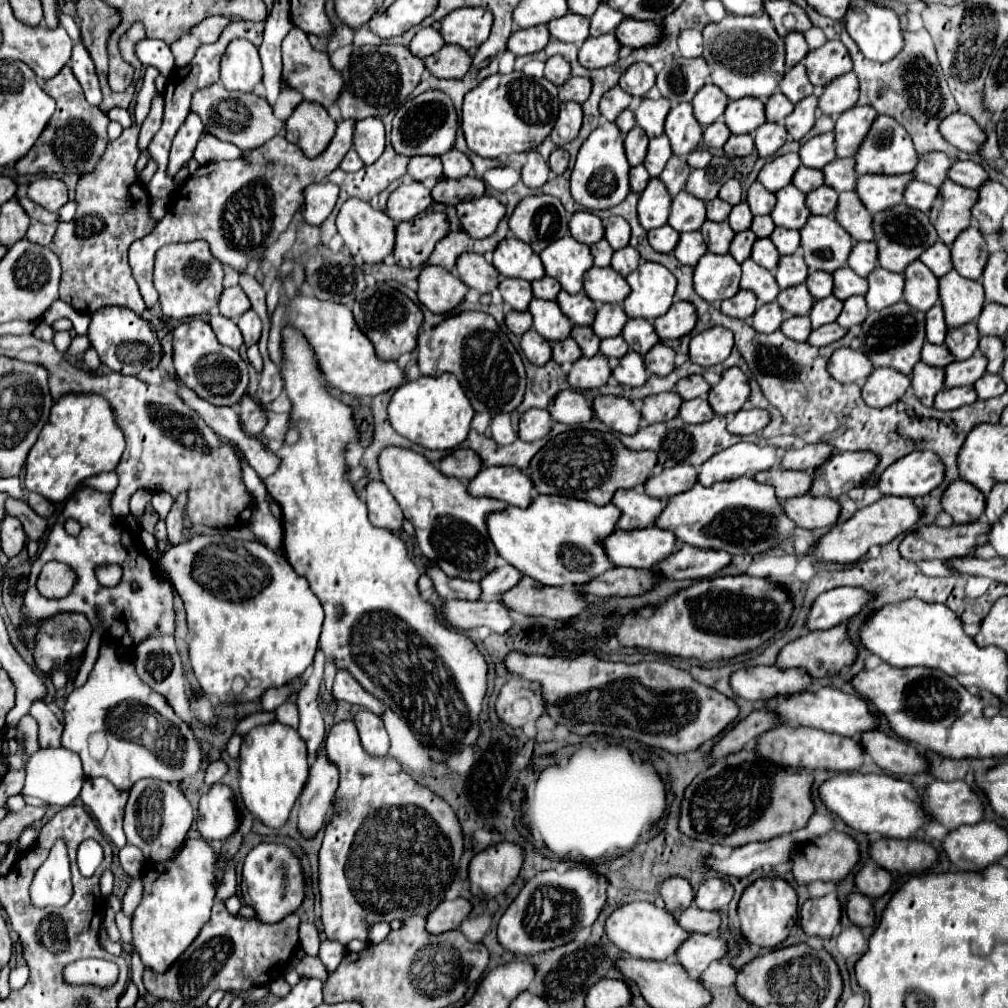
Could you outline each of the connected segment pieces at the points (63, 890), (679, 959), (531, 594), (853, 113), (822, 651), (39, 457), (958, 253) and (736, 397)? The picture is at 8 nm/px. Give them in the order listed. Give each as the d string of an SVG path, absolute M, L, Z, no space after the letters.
M62 839L54 843L48 859L40 865L30 885L32 903L38 907L46 905L66 905L72 897L70 883L70 859L68 849Z
M690 935L676 949L676 963L684 965L686 973L702 973L714 959L726 955L726 943L714 935Z
M522 575L520 585L516 585L516 589L508 589L500 601L512 611L534 617L542 615L548 619L570 619L588 607L576 587L548 587L532 581L528 575Z
M856 105L838 117L836 127L834 127L838 157L852 157L856 153L858 145L866 137L876 115L878 113L872 107L858 107Z
M836 625L828 631L810 631L794 641L790 641L788 645L784 645L776 657L776 667L780 669L794 669L800 667L806 673L812 673L812 677L828 677L838 673L844 665L850 665L856 659L856 645L848 639L846 635L846 627L844 625Z
M66 393L52 405L48 423L40 431L26 459L26 489L50 501L66 501L80 481L102 471L114 471L124 451L124 433L116 425L112 405L104 397Z
M972 227L964 229L956 237L950 251L952 251L954 271L958 271L966 279L980 279L988 259L988 249L986 249L984 237L976 229Z
M730 367L722 373L720 383L710 389L708 403L712 405L714 413L730 415L742 409L742 405L748 401L748 395L750 385L746 375L738 367Z

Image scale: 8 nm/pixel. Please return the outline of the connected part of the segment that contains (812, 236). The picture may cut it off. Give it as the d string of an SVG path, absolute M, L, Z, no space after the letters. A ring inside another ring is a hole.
M810 215L808 225L800 229L800 251L808 271L834 273L846 265L852 249L852 237L828 215Z

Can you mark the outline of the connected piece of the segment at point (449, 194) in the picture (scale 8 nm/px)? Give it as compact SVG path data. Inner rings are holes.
M466 175L460 179L442 179L432 187L432 199L444 205L458 205L460 201L480 195L484 195L484 181L474 175Z

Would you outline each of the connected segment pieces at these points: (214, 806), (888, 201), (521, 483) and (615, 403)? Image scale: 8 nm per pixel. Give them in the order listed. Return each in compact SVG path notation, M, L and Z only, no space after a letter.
M216 783L212 785L200 799L200 815L198 815L198 831L204 839L226 841L236 833L240 825L240 815L234 803L234 793L228 785Z
M860 175L856 193L870 213L884 211L902 201L902 193L912 175Z
M484 467L468 485L472 497L494 497L514 507L526 507L532 501L532 481L516 467Z
M596 395L592 403L594 415L608 425L610 429L632 435L640 427L640 413L626 397L614 397L614 395Z

